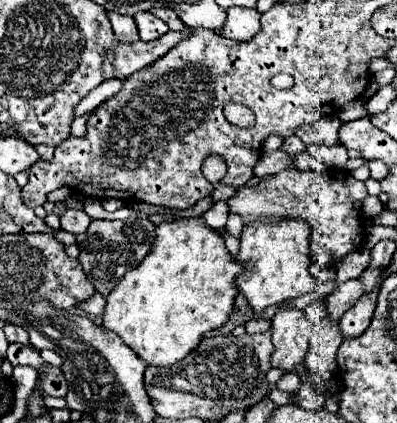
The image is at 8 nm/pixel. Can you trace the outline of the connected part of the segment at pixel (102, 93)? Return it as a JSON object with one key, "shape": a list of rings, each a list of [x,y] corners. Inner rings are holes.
{"shape":[[[108,79],[108,81],[104,81],[102,85],[98,85],[96,89],[92,89],[92,91],[76,105],[76,109],[74,109],[76,117],[78,117],[78,115],[84,115],[84,113],[88,113],[88,111],[92,111],[92,109],[96,109],[98,105],[102,105],[104,101],[108,101],[110,97],[114,97],[114,95],[120,91],[120,87],[122,87],[122,81],[120,81],[120,79]]]}

